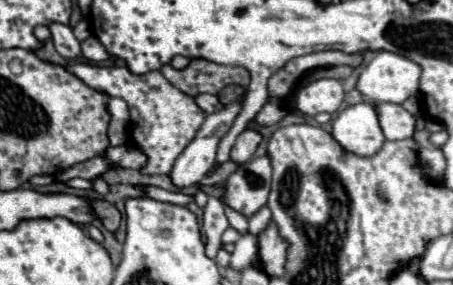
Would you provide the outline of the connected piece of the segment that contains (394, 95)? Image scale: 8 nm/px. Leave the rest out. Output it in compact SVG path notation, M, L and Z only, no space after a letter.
M378 51L378 55L360 73L356 89L366 99L376 101L376 103L404 103L406 97L414 97L418 93L420 73L422 73L420 65L406 59L404 55L398 55L392 51Z

